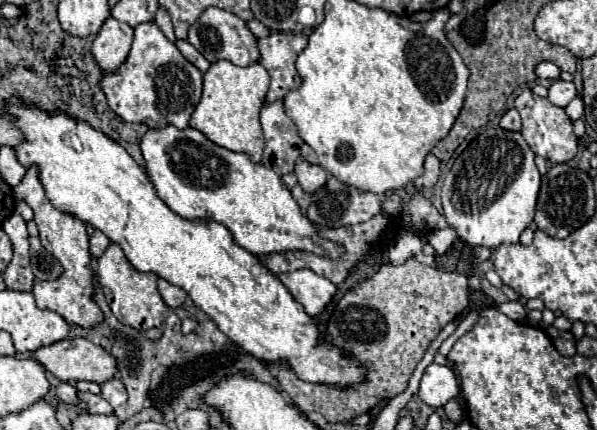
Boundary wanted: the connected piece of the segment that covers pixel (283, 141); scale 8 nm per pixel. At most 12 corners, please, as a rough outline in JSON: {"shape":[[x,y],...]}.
{"shape":[[282,100],[262,104],[262,164],[294,172],[304,142]]}

